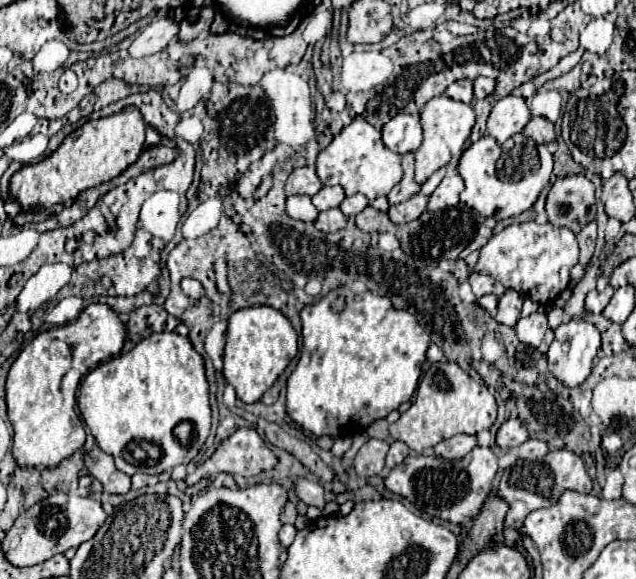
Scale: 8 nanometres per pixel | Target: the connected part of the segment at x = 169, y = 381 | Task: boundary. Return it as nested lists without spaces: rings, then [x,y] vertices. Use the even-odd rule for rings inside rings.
[[[167,331],[153,333],[131,351],[101,363],[83,379],[79,411],[97,445],[109,453],[115,459],[115,467],[129,477],[139,471],[139,467],[129,465],[123,459],[123,451],[131,441],[149,441],[161,447],[163,457],[155,467],[151,467],[153,475],[171,471],[181,463],[187,465],[197,457],[211,429],[209,383],[205,379],[203,359],[187,337]],[[181,421],[189,421],[193,425],[191,445],[181,445],[173,435],[175,425]]]

